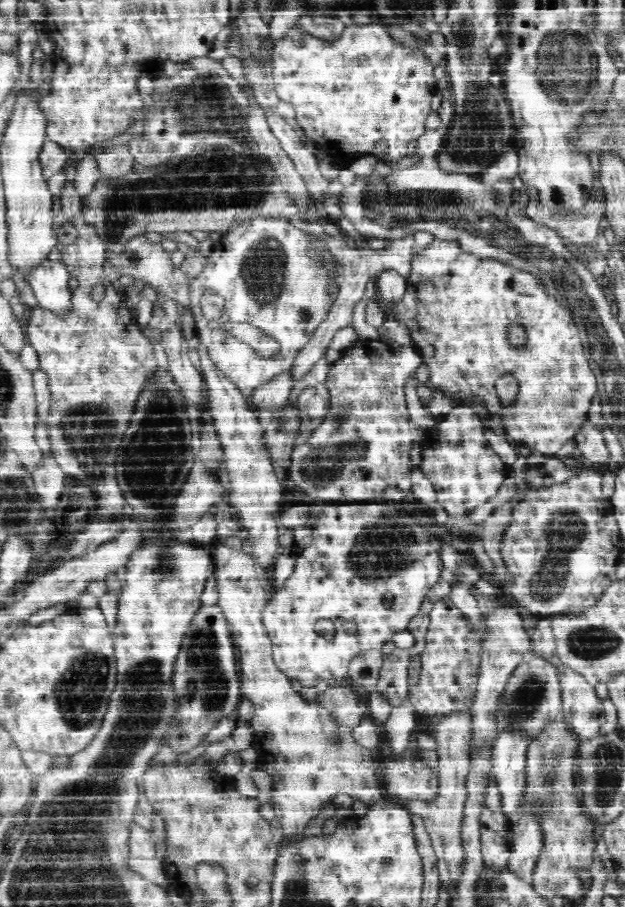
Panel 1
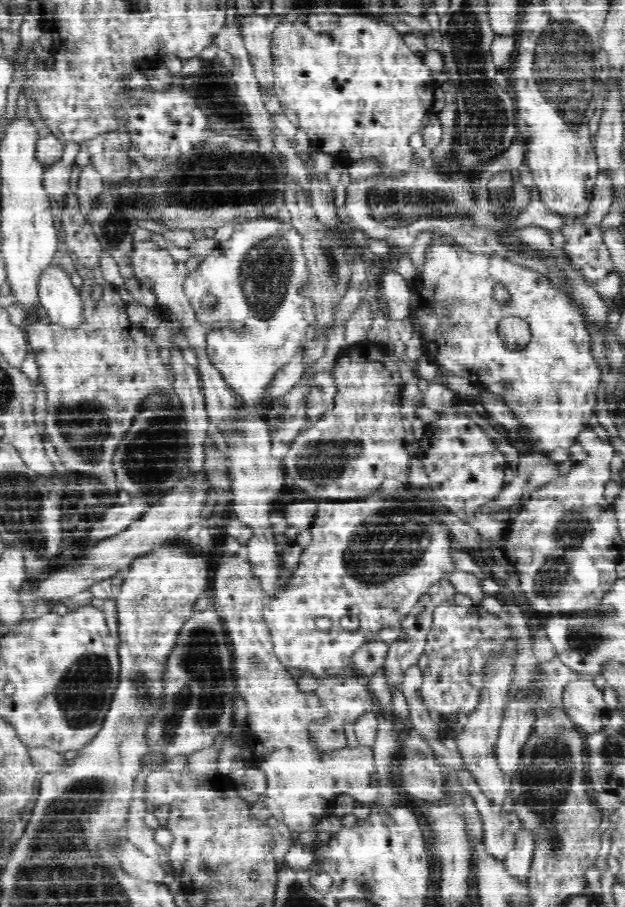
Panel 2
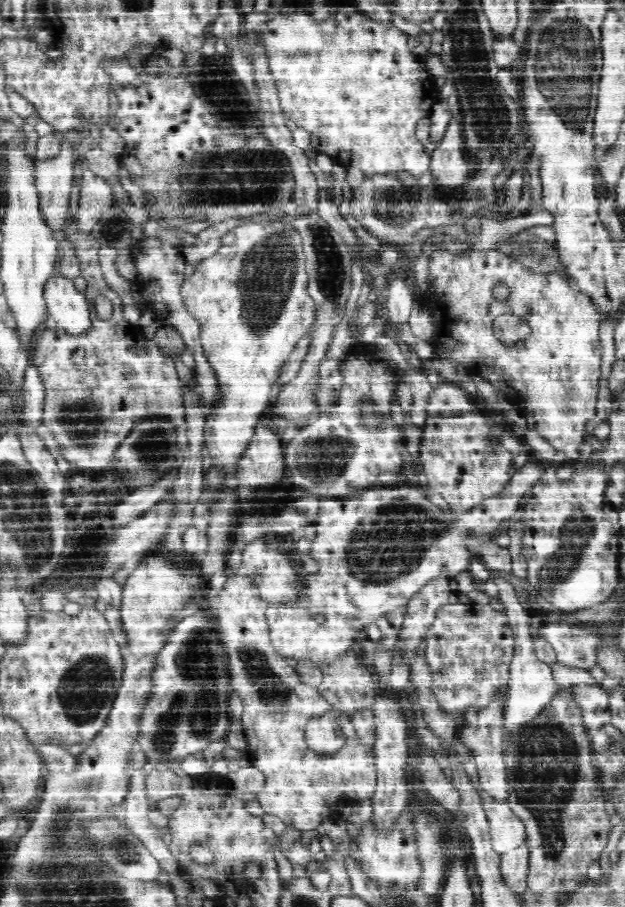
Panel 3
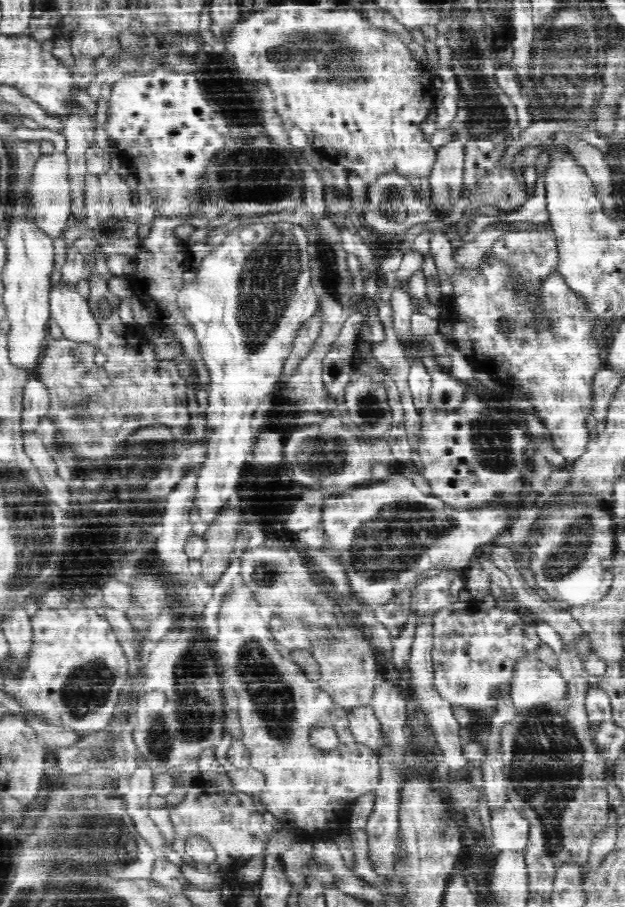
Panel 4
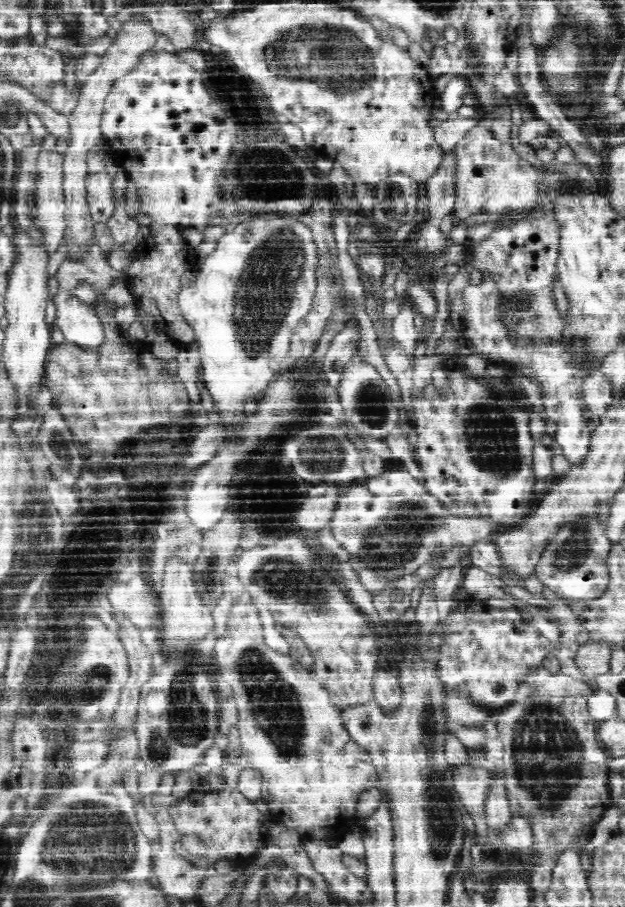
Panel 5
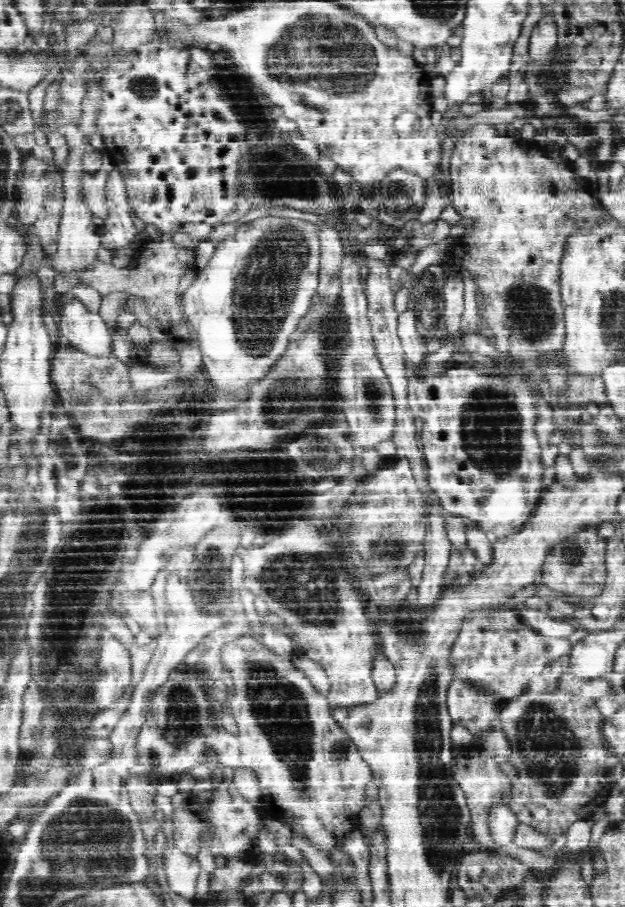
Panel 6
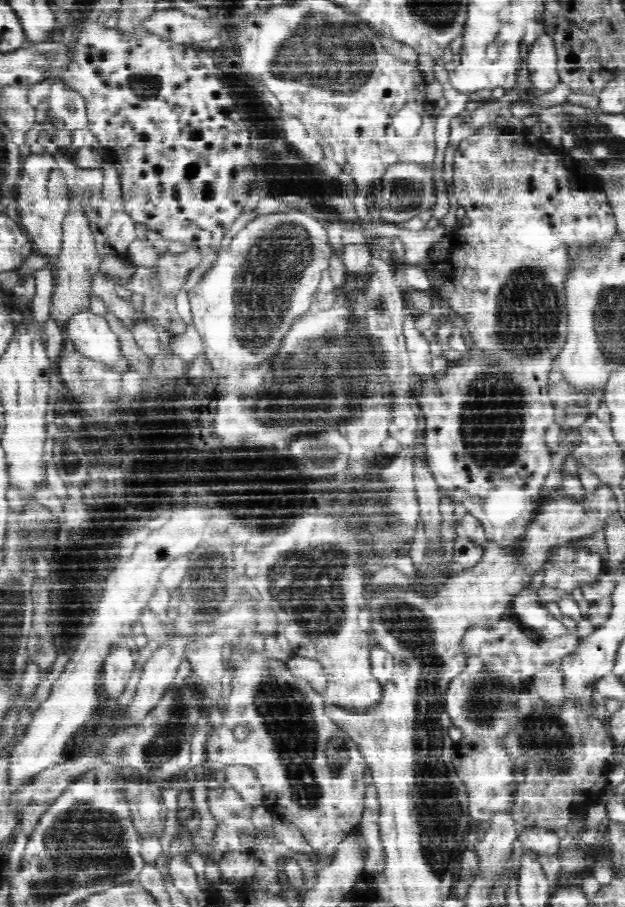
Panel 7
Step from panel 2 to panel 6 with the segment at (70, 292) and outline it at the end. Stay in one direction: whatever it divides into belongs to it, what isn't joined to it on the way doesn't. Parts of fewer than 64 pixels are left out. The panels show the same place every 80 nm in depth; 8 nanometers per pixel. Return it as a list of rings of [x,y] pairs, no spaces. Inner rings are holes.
[[[82,302],[70,305],[57,322],[60,336],[67,338],[76,350],[91,357],[114,357],[113,332],[98,313],[89,311]]]

